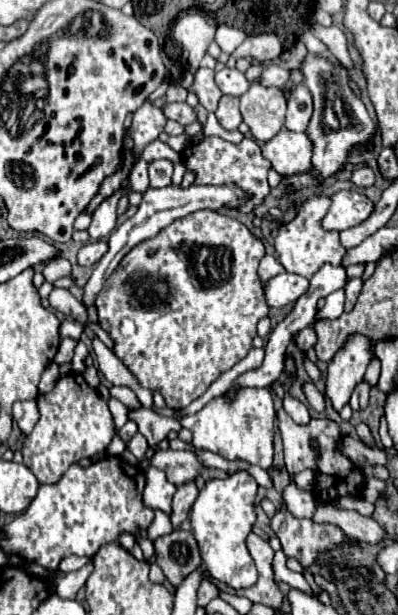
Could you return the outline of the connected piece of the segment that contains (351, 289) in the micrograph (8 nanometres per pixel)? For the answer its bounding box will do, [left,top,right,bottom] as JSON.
[345,279,363,311]

